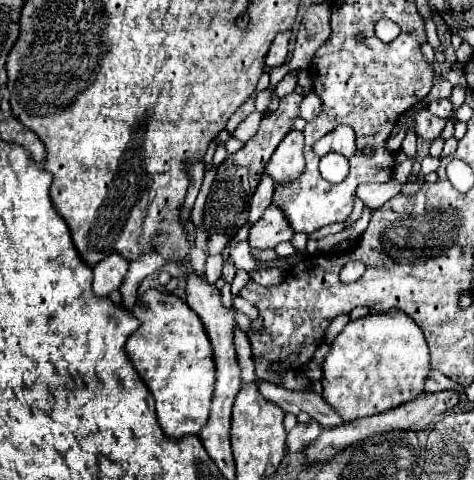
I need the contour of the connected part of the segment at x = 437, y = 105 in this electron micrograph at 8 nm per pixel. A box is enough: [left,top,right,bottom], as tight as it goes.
[428,100,452,118]

